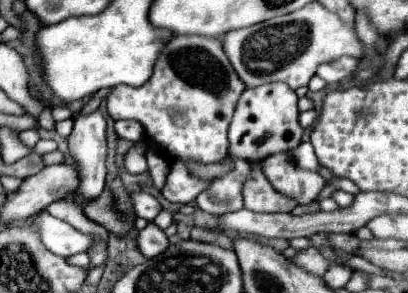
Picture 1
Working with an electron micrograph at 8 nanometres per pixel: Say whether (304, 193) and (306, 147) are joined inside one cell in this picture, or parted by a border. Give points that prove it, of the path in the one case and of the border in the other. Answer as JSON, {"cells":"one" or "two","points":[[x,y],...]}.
{"cells":"two","points":[[291,151],[291,157],[303,169],[318,171]]}

